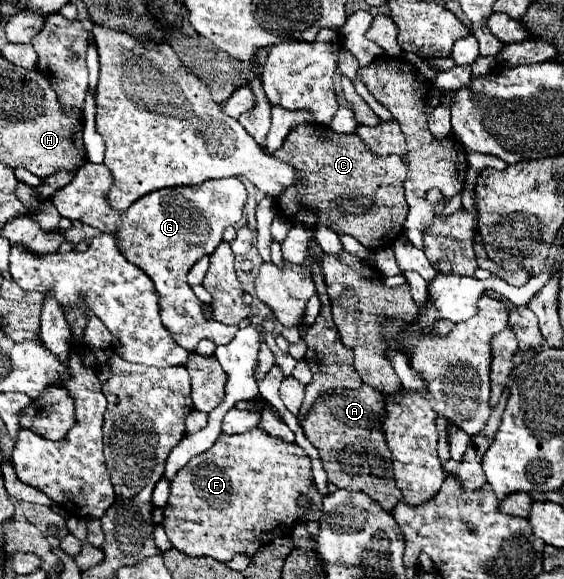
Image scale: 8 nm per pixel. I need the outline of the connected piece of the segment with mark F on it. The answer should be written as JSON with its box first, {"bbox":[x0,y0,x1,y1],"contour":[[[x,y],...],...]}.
{"bbox":[164,429,322,563],"contour":[[[250,429],[238,435],[220,435],[218,441],[206,451],[194,457],[186,469],[180,469],[170,483],[170,497],[164,507],[164,531],[178,551],[200,557],[208,555],[218,561],[228,563],[236,553],[254,555],[262,545],[262,539],[270,541],[274,537],[290,535],[294,523],[302,519],[302,511],[296,505],[300,493],[312,499],[312,511],[304,517],[308,521],[318,521],[322,515],[322,495],[312,483],[310,457],[296,443],[286,443],[278,437],[270,437],[260,429]]]}

